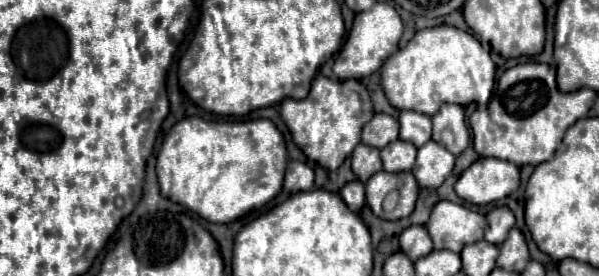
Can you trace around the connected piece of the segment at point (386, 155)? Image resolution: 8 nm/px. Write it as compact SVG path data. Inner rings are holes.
M401 139L389 143L381 149L381 161L383 169L387 173L399 173L399 171L411 171L413 159L417 155L417 147L413 143L405 143Z

